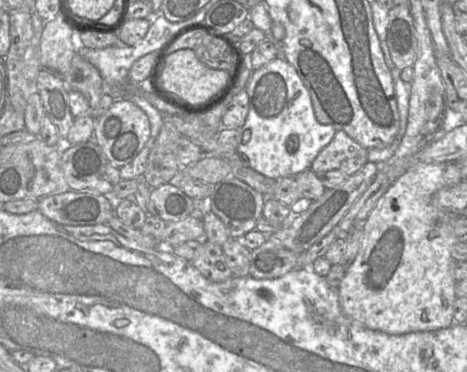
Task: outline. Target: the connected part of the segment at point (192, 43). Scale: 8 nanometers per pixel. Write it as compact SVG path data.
M202 30L190 31L177 39L169 50L191 49L207 67L215 70L232 71L235 57L227 45Z

